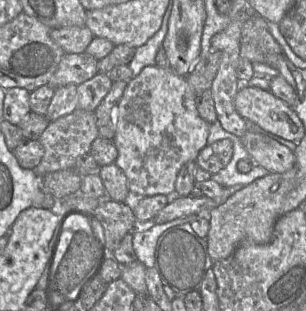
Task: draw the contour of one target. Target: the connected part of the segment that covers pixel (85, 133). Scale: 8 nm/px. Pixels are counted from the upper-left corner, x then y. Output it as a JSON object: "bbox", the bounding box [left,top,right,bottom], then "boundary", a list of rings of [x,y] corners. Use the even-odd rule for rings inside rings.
{"bbox":[34,108,99,178],"boundary":[[[77,108],[71,114],[50,122],[39,138],[39,142],[44,148],[44,155],[34,169],[35,174],[42,178],[51,172],[73,169],[76,160],[90,152],[92,142],[97,137],[99,137],[99,131],[96,126],[96,115],[94,112]]]}

